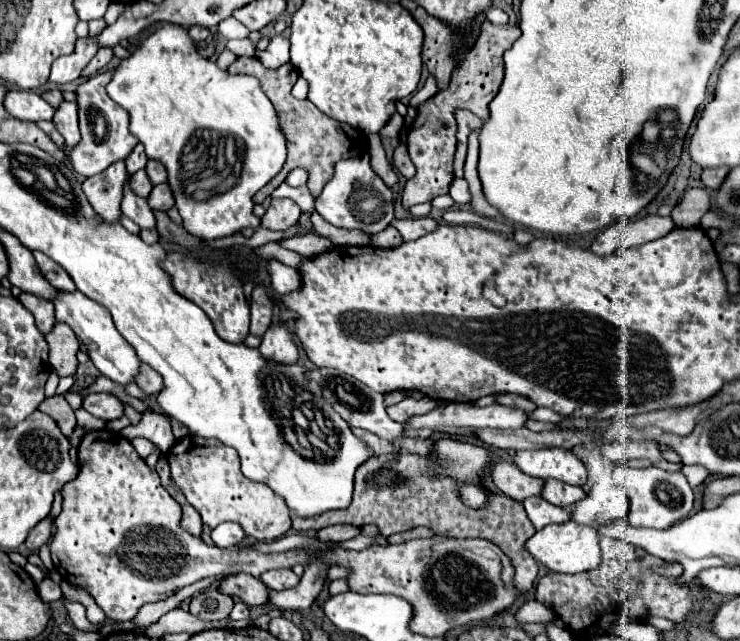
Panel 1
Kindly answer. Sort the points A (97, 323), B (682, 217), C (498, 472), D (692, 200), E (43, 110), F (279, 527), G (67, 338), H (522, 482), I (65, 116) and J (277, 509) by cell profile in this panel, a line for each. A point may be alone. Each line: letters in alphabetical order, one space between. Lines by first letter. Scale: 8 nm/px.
A
B D
C H
E
F J
G
I

